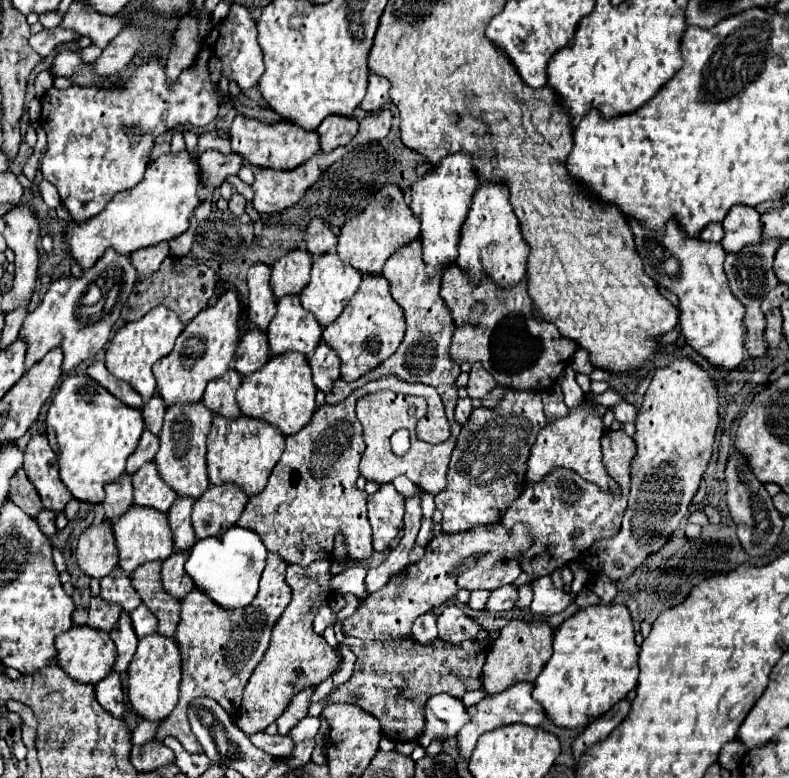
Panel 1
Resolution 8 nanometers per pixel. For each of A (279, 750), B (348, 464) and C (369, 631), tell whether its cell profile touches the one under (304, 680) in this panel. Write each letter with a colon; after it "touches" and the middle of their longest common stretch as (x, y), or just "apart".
A: touches (257, 731)
B: touches (301, 565)
C: apart

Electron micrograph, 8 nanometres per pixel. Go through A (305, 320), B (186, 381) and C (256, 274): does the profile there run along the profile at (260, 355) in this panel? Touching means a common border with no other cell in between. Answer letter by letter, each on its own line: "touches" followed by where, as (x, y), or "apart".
A: touches (268, 344)
B: touches (235, 352)
C: touches (259, 328)

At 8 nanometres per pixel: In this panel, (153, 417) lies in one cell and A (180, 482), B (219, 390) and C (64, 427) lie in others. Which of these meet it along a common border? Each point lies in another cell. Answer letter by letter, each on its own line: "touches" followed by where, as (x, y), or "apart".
A: touches (163, 419)
B: apart
C: touches (142, 416)

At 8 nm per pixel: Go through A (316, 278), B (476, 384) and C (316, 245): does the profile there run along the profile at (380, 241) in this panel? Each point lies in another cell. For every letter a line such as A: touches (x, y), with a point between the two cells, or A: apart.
A: touches (349, 263)
B: apart
C: touches (336, 242)

